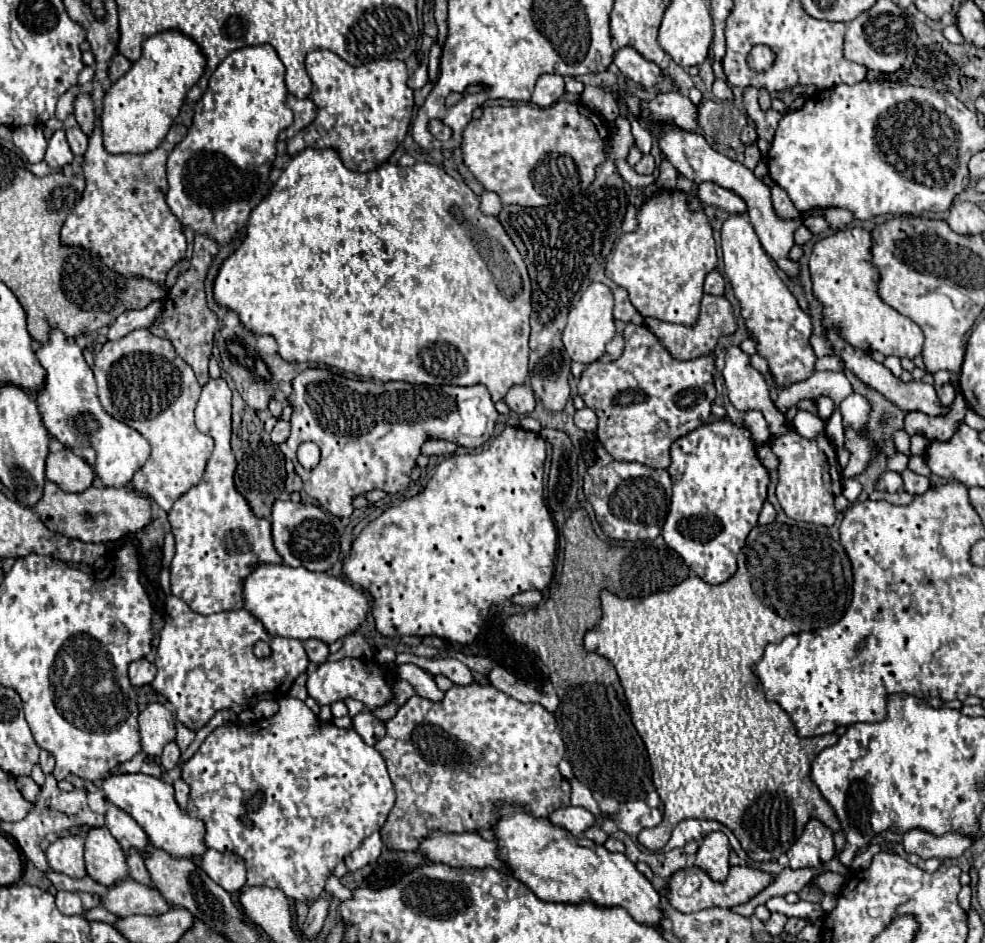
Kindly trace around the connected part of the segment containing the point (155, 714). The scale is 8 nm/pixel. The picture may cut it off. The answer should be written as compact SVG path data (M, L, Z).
M149 703L139 713L141 747L147 755L161 755L163 747L175 739L173 713L161 703Z

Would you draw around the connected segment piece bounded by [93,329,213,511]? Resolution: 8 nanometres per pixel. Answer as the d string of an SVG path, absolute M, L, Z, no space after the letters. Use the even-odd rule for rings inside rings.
M137 329L123 339L107 341L101 351L95 353L93 373L103 409L117 421L137 429L151 445L151 457L133 475L133 489L149 495L161 509L169 511L181 495L185 495L193 485L197 485L197 481L201 481L205 465L213 453L213 439L209 435L203 435L193 421L193 409L201 395L201 385L197 383L193 369L175 353L173 345L167 339L149 333L149 329Z

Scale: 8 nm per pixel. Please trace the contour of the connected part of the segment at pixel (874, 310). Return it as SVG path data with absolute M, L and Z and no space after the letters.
M843 227L835 231L829 237L819 239L813 245L813 253L809 259L809 269L811 269L811 281L813 281L813 295L821 303L821 323L823 329L837 329L839 335L855 349L873 353L879 351L885 357L895 355L895 357L917 357L923 347L923 331L919 329L917 323L913 323L909 317L901 315L893 307L889 307L879 295L877 295L877 281L879 273L871 265L871 235L861 229L861 227Z

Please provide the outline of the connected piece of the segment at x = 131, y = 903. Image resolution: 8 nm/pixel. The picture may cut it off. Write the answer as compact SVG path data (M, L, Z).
M125 879L123 883L115 885L105 897L101 897L101 905L117 917L161 915L173 909L173 905L169 905L157 889L149 889L133 879Z

